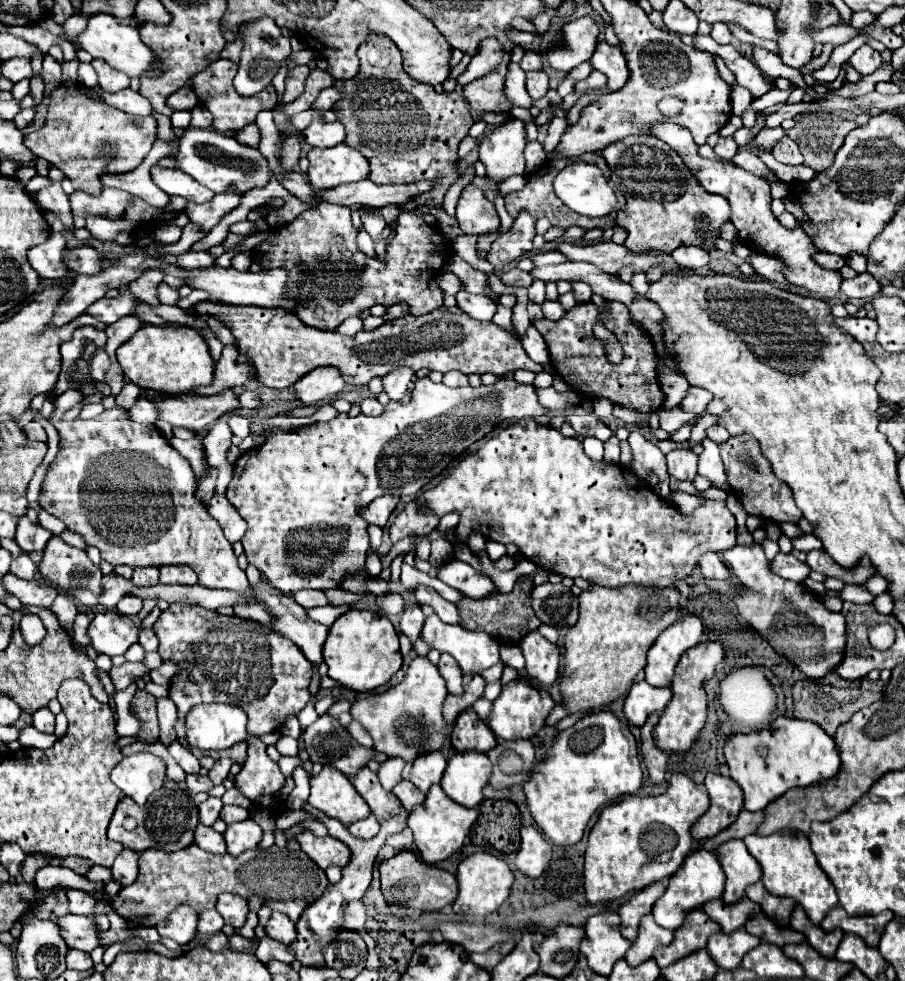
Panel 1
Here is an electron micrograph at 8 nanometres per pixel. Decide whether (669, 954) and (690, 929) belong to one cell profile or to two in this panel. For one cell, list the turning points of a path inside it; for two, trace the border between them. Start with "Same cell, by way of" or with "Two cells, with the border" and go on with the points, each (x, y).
Same cell, by way of (686, 951)

